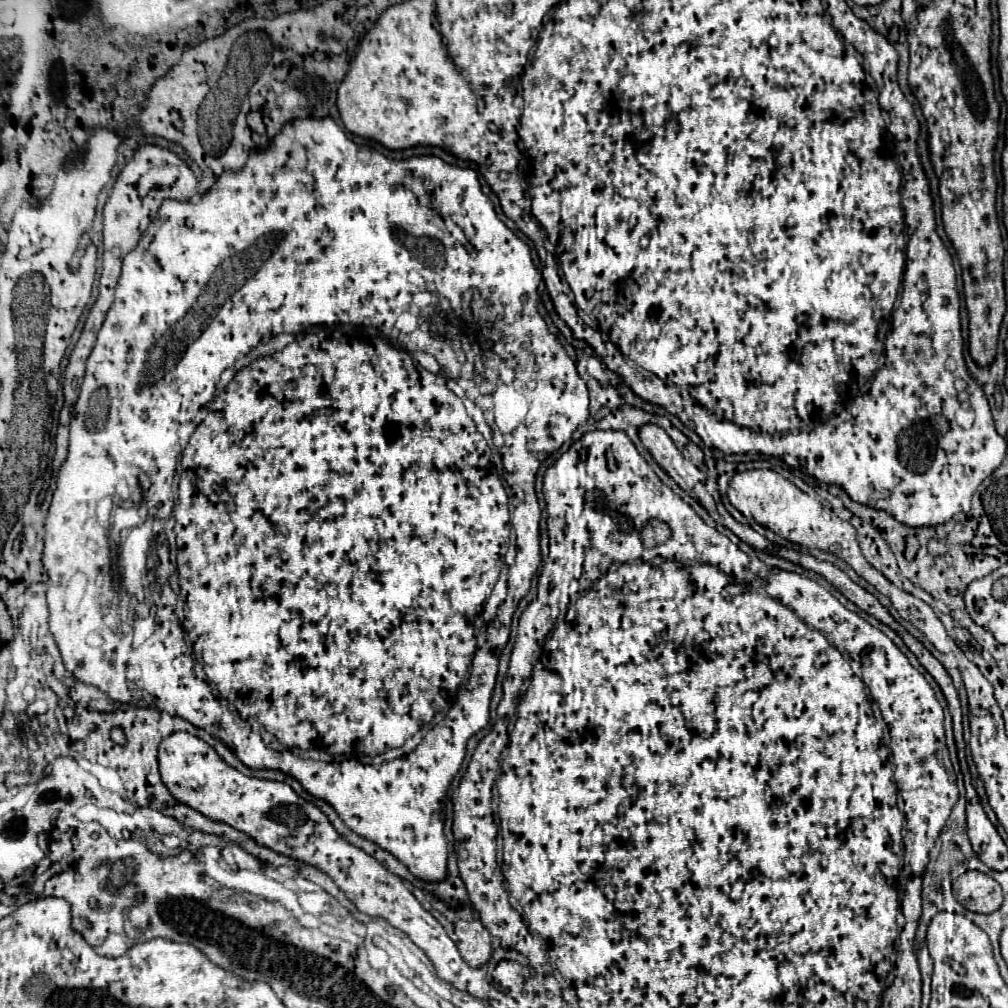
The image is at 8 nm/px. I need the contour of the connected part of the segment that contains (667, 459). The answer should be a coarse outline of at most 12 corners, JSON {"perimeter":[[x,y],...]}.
{"perimeter":[[658,425],[638,429],[654,461],[692,493],[706,475]]}

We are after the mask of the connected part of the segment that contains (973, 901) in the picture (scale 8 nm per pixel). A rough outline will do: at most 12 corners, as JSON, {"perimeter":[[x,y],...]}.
{"perimeter":[[980,871],[954,881],[954,897],[974,913],[994,913],[1002,887]]}

